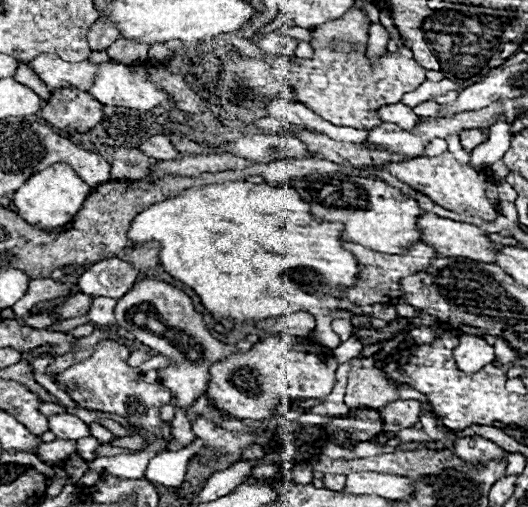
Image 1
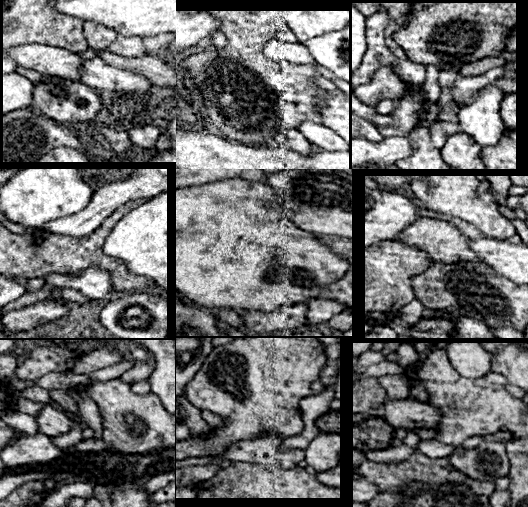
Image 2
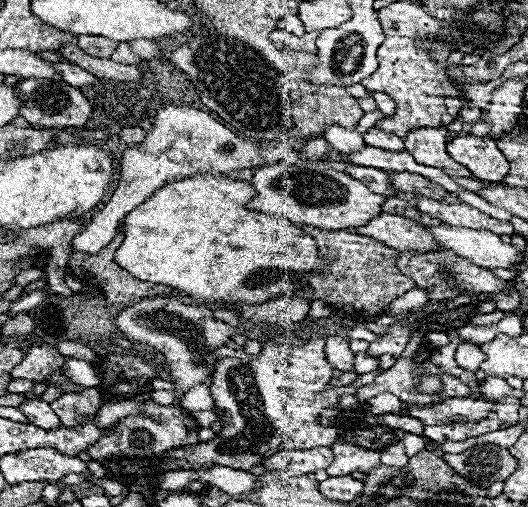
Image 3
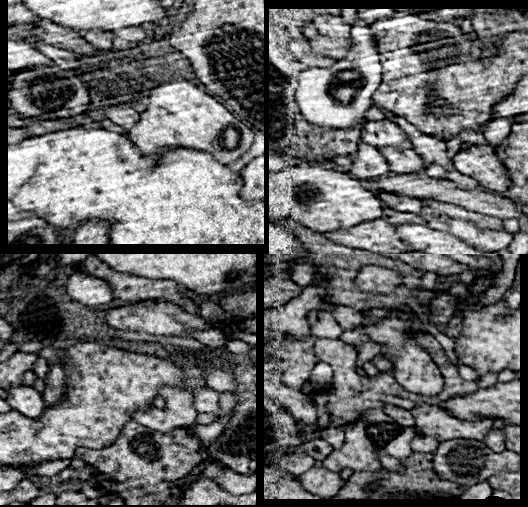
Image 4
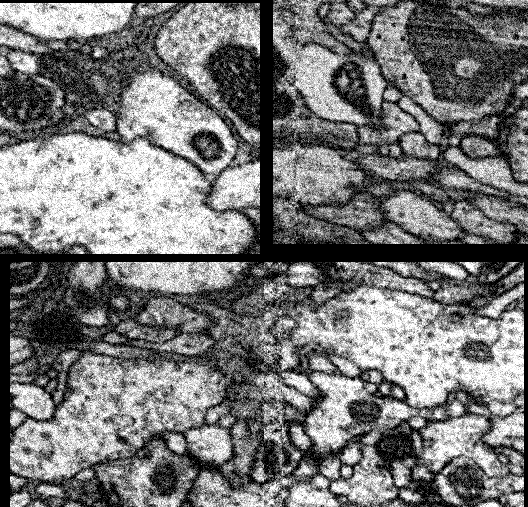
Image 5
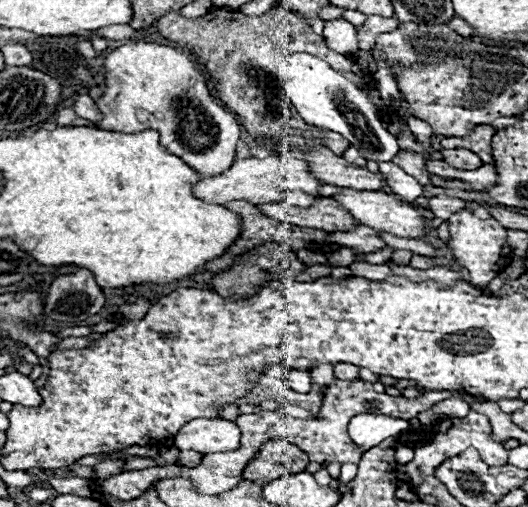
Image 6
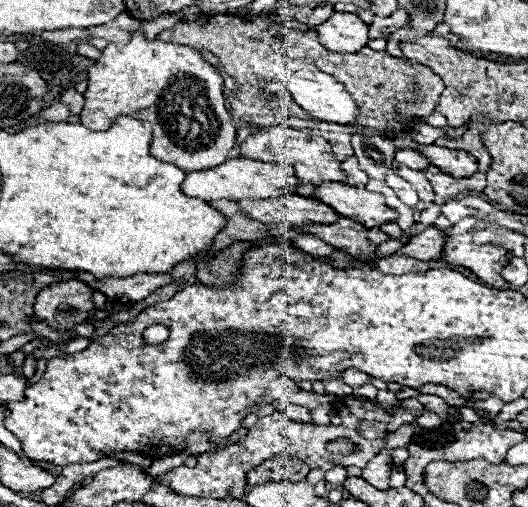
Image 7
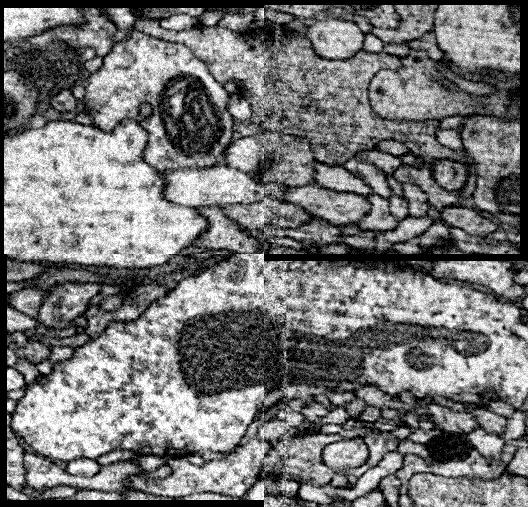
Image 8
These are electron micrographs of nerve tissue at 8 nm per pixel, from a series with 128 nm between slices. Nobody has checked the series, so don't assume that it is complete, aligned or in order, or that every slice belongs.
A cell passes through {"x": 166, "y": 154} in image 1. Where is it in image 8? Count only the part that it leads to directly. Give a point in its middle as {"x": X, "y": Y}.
{"x": 65, "y": 102}

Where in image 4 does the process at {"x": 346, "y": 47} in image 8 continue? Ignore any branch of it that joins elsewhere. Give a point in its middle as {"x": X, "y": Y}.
{"x": 332, "y": 27}

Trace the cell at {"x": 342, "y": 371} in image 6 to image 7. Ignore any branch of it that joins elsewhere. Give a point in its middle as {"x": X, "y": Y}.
{"x": 354, "y": 378}

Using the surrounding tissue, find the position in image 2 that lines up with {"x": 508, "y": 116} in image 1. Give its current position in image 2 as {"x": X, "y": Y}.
{"x": 496, "y": 118}

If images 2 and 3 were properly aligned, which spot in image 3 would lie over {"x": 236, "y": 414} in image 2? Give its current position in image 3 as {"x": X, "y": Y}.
{"x": 249, "y": 423}

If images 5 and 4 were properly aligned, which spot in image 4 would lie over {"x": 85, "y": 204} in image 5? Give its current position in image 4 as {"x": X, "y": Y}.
{"x": 97, "y": 192}

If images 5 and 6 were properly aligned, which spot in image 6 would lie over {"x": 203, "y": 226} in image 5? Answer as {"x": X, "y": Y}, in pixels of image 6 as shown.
{"x": 208, "y": 224}

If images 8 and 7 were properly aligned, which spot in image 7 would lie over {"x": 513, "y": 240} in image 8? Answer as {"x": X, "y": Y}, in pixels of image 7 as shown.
{"x": 522, "y": 236}

